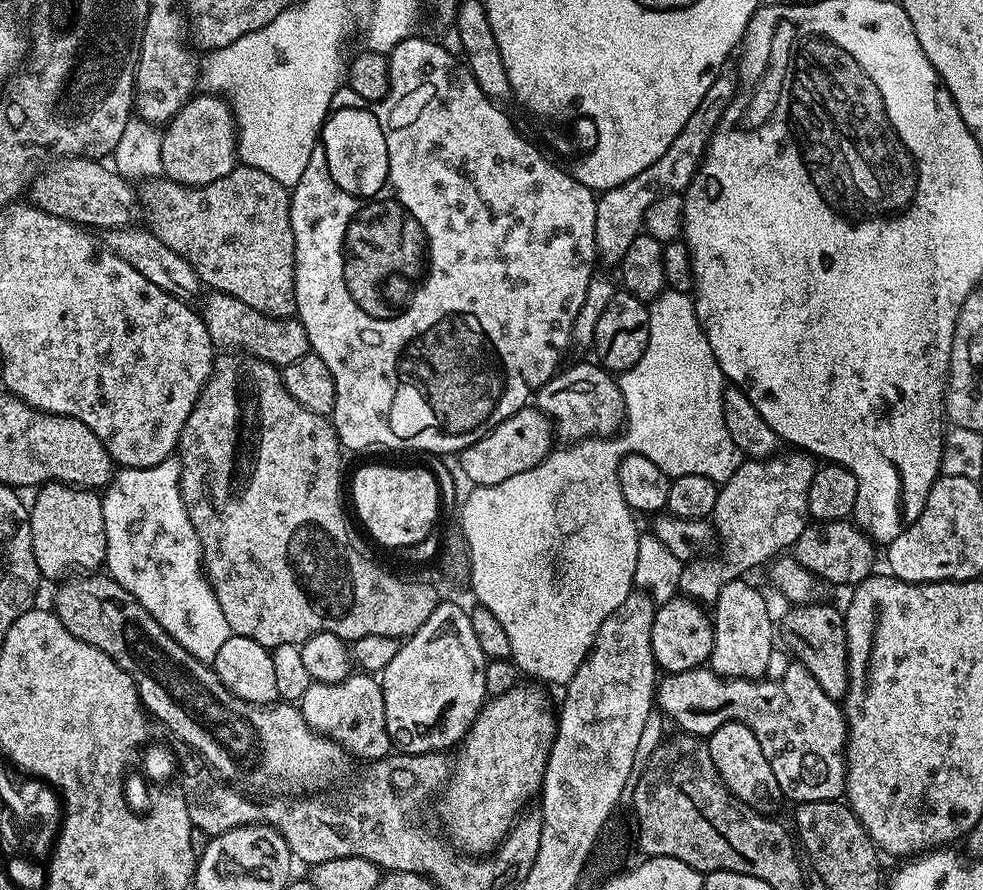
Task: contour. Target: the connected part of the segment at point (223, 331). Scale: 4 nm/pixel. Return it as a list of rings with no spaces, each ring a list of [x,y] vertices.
[[[209,291],[207,295],[203,297],[202,315],[206,330],[217,349],[239,350],[277,366],[294,362],[309,352],[308,335],[299,319],[267,316],[246,306],[246,302],[238,302],[238,298],[230,294]]]

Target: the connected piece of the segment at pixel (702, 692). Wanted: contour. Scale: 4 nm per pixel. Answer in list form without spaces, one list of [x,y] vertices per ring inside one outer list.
[[[789,663],[786,674],[782,674],[780,680],[730,680],[727,676],[719,676],[708,666],[682,670],[665,675],[659,681],[654,700],[659,711],[661,708],[680,727],[677,729],[681,733],[690,736],[707,738],[718,730],[718,726],[732,720],[754,730],[754,738],[758,738],[758,746],[762,746],[762,754],[766,754],[766,762],[770,762],[770,770],[774,770],[780,796],[792,800],[793,805],[840,800],[845,795],[848,721],[844,718],[843,707],[831,700],[818,682],[814,682],[814,674],[810,674],[806,666]]]

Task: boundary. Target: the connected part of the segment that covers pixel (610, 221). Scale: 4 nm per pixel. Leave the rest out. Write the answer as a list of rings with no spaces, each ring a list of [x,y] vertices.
[[[729,70],[721,71],[717,76],[714,86],[706,90],[706,98],[690,114],[690,122],[682,126],[682,134],[674,138],[670,150],[654,162],[654,166],[646,166],[642,174],[634,174],[630,182],[622,182],[622,186],[614,186],[610,190],[599,193],[596,202],[596,217],[594,218],[594,238],[596,239],[596,251],[599,259],[612,266],[619,265],[621,258],[626,254],[630,242],[634,242],[636,236],[641,235],[644,215],[646,210],[665,192],[683,193],[688,183],[694,178],[694,174],[704,161],[704,152],[708,148],[708,140],[715,130],[717,122],[728,109],[728,103],[738,91],[738,76]]]

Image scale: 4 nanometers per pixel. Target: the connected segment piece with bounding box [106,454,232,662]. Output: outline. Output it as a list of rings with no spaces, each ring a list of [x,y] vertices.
[[[167,456],[153,468],[120,468],[118,484],[106,492],[106,519],[108,521],[108,551],[120,552],[120,568],[111,569],[110,575],[186,650],[199,660],[210,662],[222,650],[228,637],[232,635],[226,618],[222,615],[222,606],[210,586],[202,563],[202,553],[198,534],[186,514],[186,506],[180,493],[180,457]]]

